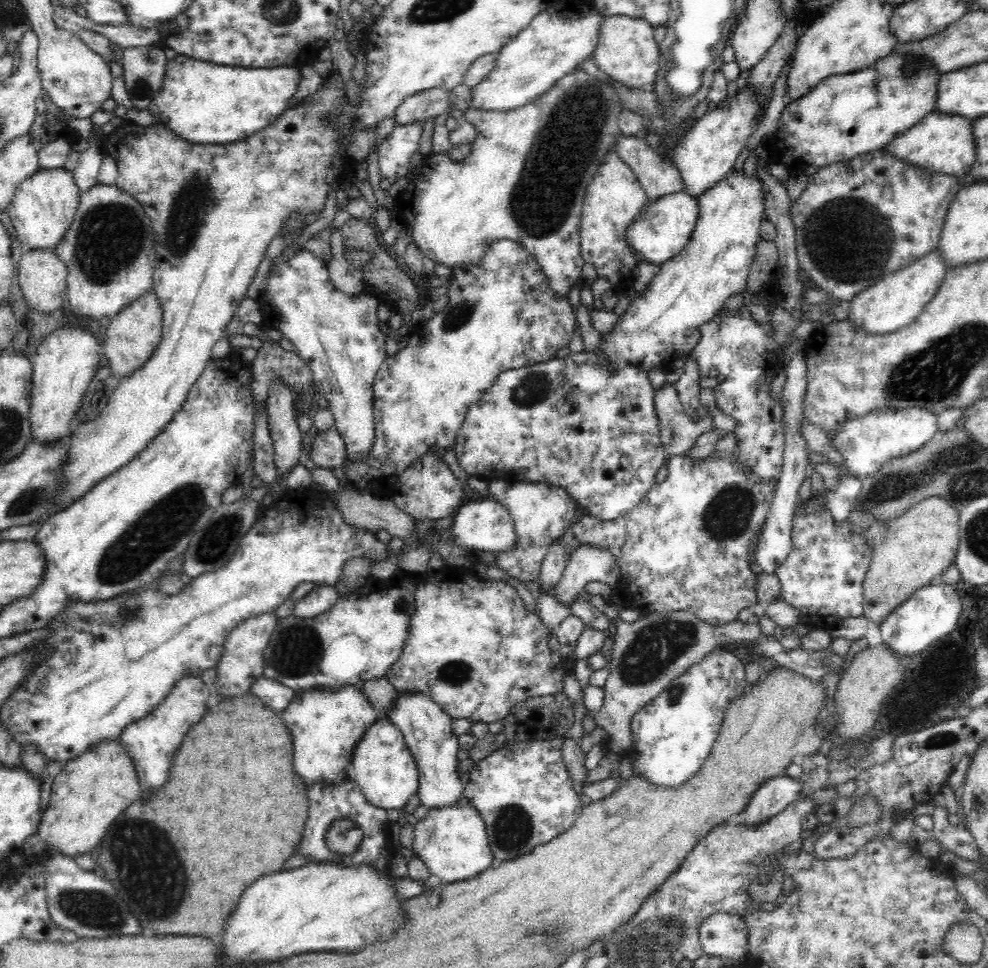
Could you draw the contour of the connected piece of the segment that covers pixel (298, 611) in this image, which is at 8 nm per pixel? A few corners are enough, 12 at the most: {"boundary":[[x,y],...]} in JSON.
{"boundary":[[313,583],[293,614],[310,617],[333,606],[335,586]]}

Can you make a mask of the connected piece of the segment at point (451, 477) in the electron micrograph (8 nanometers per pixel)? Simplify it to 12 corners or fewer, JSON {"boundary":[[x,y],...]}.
{"boundary":[[426,452],[399,476],[395,504],[440,520],[468,500],[442,457]]}

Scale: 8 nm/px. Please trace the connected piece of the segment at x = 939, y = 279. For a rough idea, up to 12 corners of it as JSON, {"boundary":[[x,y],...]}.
{"boundary":[[938,250],[851,301],[849,322],[874,335],[922,314],[949,270]]}

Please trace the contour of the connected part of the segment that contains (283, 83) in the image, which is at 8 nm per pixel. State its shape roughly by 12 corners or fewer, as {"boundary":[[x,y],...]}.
{"boundary":[[176,54],[152,102],[185,142],[230,144],[287,110],[295,66]]}

